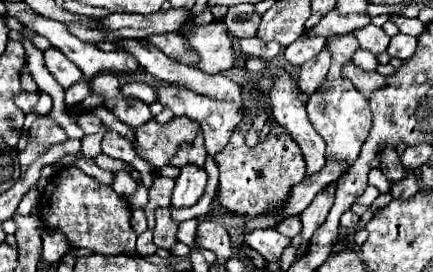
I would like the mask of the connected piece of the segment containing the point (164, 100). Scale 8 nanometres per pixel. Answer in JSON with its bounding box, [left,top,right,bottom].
[157,84,249,156]

